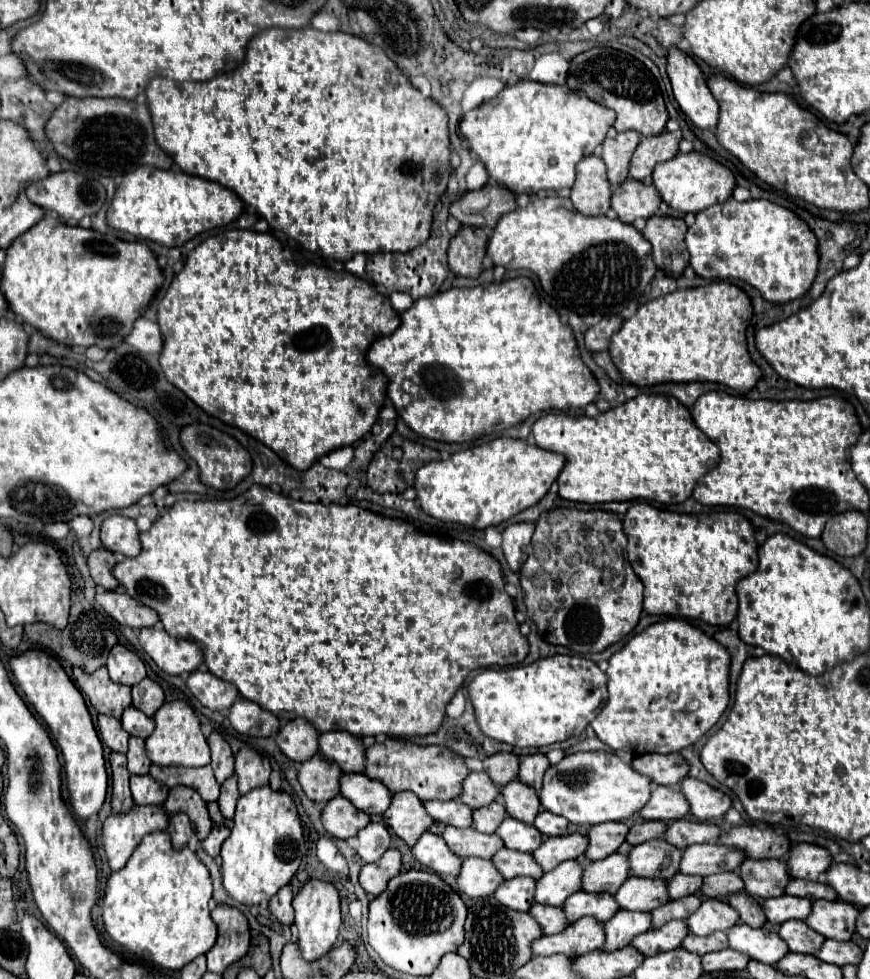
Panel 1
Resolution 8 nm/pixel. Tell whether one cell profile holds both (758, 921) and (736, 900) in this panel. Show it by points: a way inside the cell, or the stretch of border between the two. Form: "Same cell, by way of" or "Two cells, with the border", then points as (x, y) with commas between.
Same cell, by way of (753, 921)

